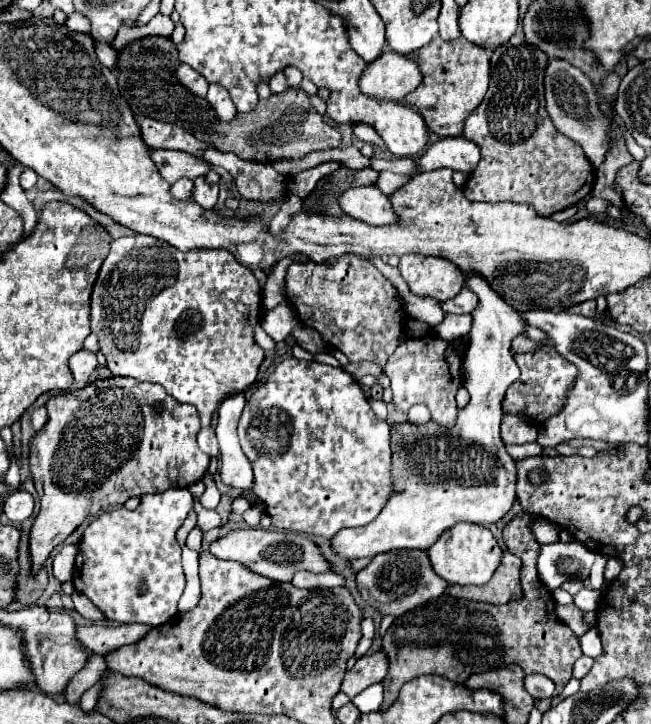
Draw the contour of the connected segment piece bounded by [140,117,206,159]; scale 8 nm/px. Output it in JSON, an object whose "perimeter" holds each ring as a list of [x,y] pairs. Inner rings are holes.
{"perimeter":[[[144,117],[142,123],[140,123],[140,129],[142,129],[144,143],[150,149],[186,151],[186,153],[192,153],[198,159],[202,159],[202,151],[206,149],[206,145],[202,141],[194,139],[192,135],[188,135],[188,131],[184,131],[182,127],[172,125],[172,123],[164,123],[164,121]]]}

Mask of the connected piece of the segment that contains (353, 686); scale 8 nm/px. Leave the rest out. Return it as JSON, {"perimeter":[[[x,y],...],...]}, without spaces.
{"perimeter":[[[382,649],[372,655],[364,655],[356,661],[354,669],[344,675],[342,691],[352,699],[368,685],[380,683],[386,677],[386,673],[388,673],[388,657],[384,655]]]}

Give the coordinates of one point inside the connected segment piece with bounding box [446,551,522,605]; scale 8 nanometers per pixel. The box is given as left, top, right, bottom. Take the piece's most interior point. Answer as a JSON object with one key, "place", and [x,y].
{"place":[504,586]}

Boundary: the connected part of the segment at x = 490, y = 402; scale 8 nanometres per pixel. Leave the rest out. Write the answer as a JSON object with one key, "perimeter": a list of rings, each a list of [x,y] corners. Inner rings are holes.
{"perimeter":[[[468,275],[466,285],[470,291],[474,291],[480,297],[480,305],[472,313],[474,323],[470,331],[470,343],[466,357],[462,361],[462,381],[464,387],[470,391],[470,403],[464,407],[464,411],[458,413],[456,425],[448,431],[444,431],[444,427],[438,427],[438,423],[432,421],[428,421],[426,425],[414,425],[414,423],[390,425],[392,455],[394,455],[390,467],[392,497],[388,499],[388,503],[372,523],[356,529],[344,529],[330,539],[332,551],[346,561],[360,557],[374,557],[378,553],[396,551],[396,549],[426,551],[442,535],[442,531],[450,529],[460,521],[478,523],[478,525],[496,523],[510,511],[516,499],[516,465],[500,439],[500,419],[502,419],[504,393],[510,387],[510,383],[520,377],[520,369],[516,367],[514,357],[510,353],[510,343],[516,335],[524,333],[526,323],[504,299],[500,299],[496,291],[490,289],[490,285],[480,275]]]}

